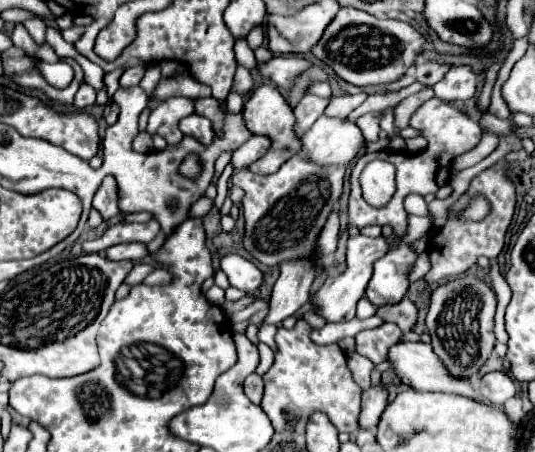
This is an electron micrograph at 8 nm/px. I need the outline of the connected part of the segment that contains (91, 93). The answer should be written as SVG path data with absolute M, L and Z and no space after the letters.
M86 81L82 83L80 95L74 97L74 109L86 109L96 102L97 92Z

